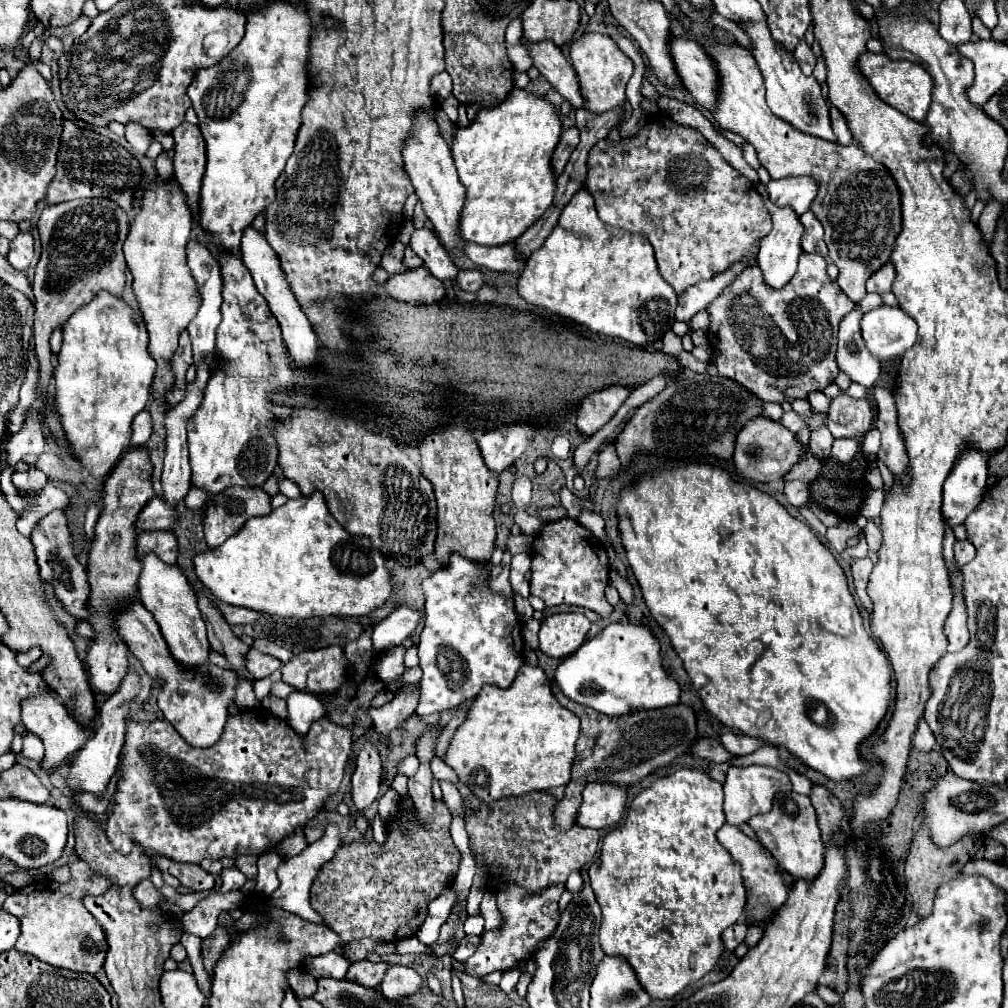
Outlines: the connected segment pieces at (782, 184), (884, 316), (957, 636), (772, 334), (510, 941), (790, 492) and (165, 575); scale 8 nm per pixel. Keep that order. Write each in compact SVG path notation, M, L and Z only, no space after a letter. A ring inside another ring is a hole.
M814 176L772 180L768 184L768 194L776 206L790 206L798 216L802 216L810 210L810 204L818 194L818 180Z
M880 306L864 314L862 338L868 352L880 362L902 358L916 342L916 324L900 308Z
M954 592L954 606L946 620L944 632L948 636L948 652L958 652L968 644L968 626L966 626L966 602L964 592Z
M802 254L794 278L780 290L770 288L758 266L746 268L710 306L710 330L708 342L714 350L714 364L718 372L738 384L750 388L764 402L792 402L796 398L808 398L814 390L824 390L838 376L836 364L836 338L838 322L846 312L854 308L854 302L840 290L836 282L826 276L826 260L818 254Z
M506 882L506 884L498 886L496 898L498 898L498 910L502 914L502 924L500 924L500 928L486 930L482 934L478 950L464 964L466 972L472 976L484 976L494 970L506 972L506 970L520 968L520 964L524 964L528 958L532 958L534 952L538 950L538 946L544 940L548 940L552 936L554 928L558 926L558 920L560 920L558 900L564 890L566 890L566 884L550 884L540 892L528 892L526 888L522 888L514 882Z
M800 480L784 482L784 494L792 506L802 506L808 502L808 484Z
M154 552L146 554L142 558L142 574L138 582L138 598L140 602L152 612L154 620L158 622L164 640L168 642L168 648L172 656L182 666L202 666L208 662L208 650L210 644L206 640L206 624L202 620L202 614L198 610L198 596L180 570L180 566L170 566L162 562Z

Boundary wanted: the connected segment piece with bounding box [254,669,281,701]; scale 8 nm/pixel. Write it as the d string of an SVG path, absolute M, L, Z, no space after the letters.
M278 669L273 672L270 676L256 680L254 683L254 693L259 701L270 693L272 684L274 681L281 680L281 671Z

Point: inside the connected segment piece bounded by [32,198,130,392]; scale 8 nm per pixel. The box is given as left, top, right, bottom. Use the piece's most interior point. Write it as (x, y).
(82, 240)

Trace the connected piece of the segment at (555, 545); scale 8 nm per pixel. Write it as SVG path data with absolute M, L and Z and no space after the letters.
M562 518L556 522L548 522L540 532L536 546L532 548L532 580L530 592L546 602L546 606L572 604L584 606L608 618L612 614L612 606L604 598L604 588L608 586L608 556L604 544L594 538L584 526L576 520Z

